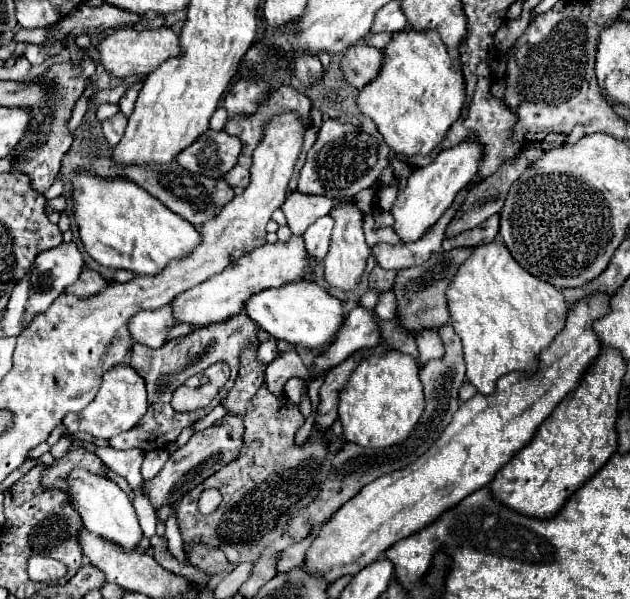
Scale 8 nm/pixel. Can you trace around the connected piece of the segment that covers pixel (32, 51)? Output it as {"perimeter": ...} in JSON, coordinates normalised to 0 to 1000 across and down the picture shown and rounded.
{"perimeter":[[[43,73],[38,95],[51,105],[51,109],[62,109],[81,93],[81,87],[70,87],[62,75]]]}

